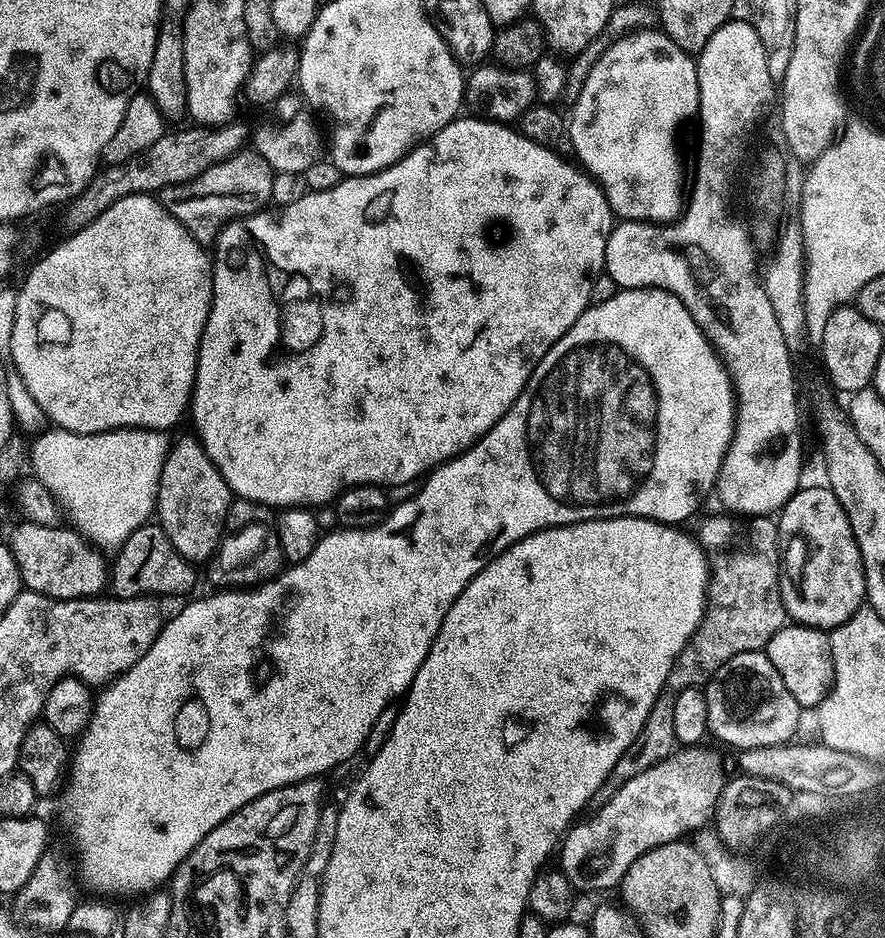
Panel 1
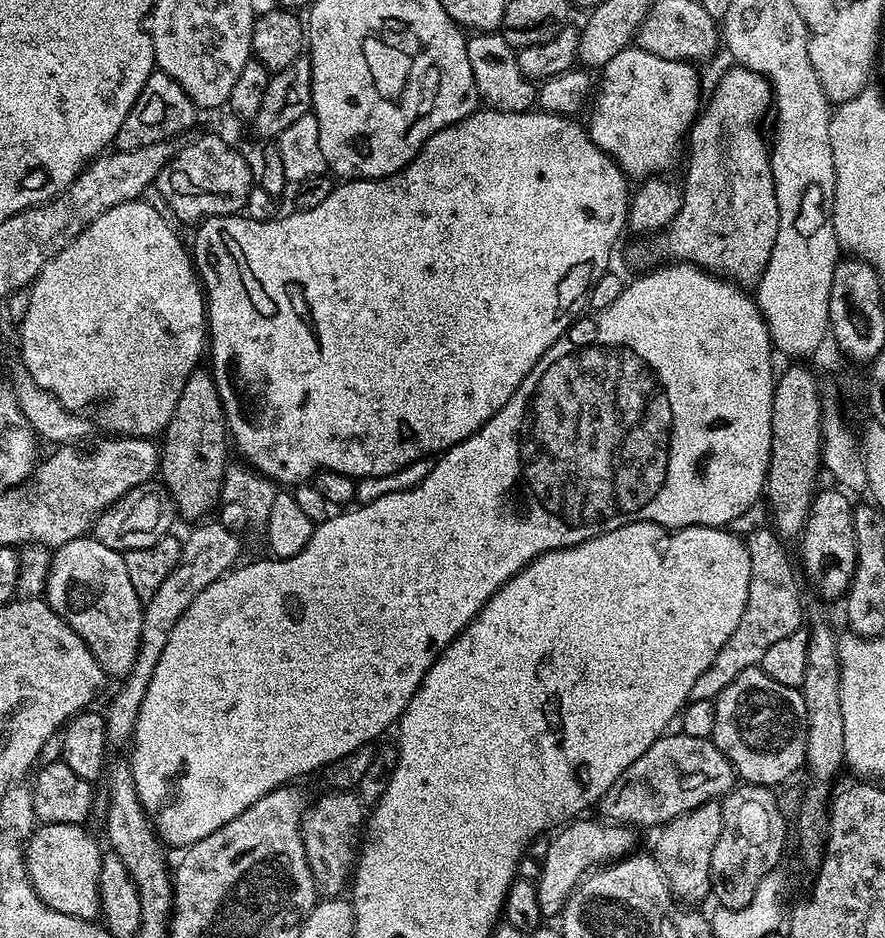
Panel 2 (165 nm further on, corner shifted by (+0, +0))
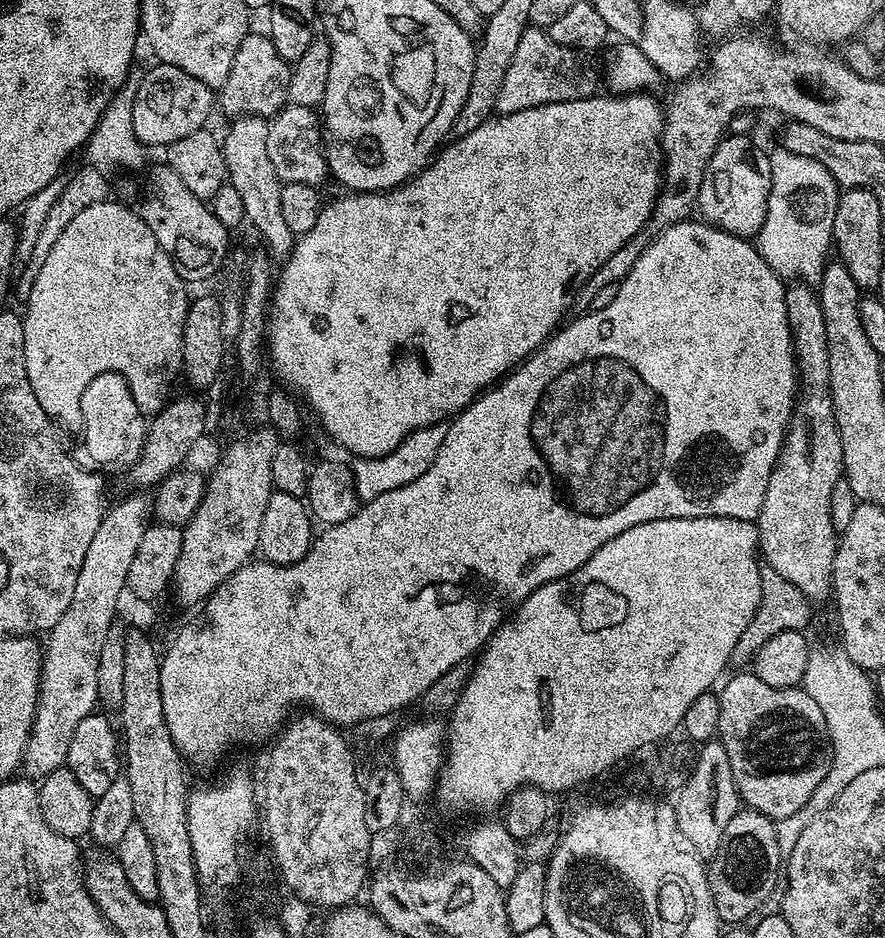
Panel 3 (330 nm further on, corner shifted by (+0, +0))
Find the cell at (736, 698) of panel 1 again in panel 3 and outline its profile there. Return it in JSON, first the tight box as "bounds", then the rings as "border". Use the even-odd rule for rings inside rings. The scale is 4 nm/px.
{"bounds":[718,670,831,822],"border":[[[751,670],[737,672],[740,672],[737,676],[729,675],[723,681],[724,689],[718,692],[722,706],[718,717],[718,739],[722,746],[726,746],[730,770],[734,770],[734,782],[741,801],[749,809],[761,812],[777,822],[802,810],[802,806],[810,802],[818,784],[826,777],[827,768],[831,764],[828,727],[822,710],[818,710],[818,702],[814,702],[814,698],[810,698],[803,687],[766,686],[766,682],[762,682],[762,678],[758,678]]]}

